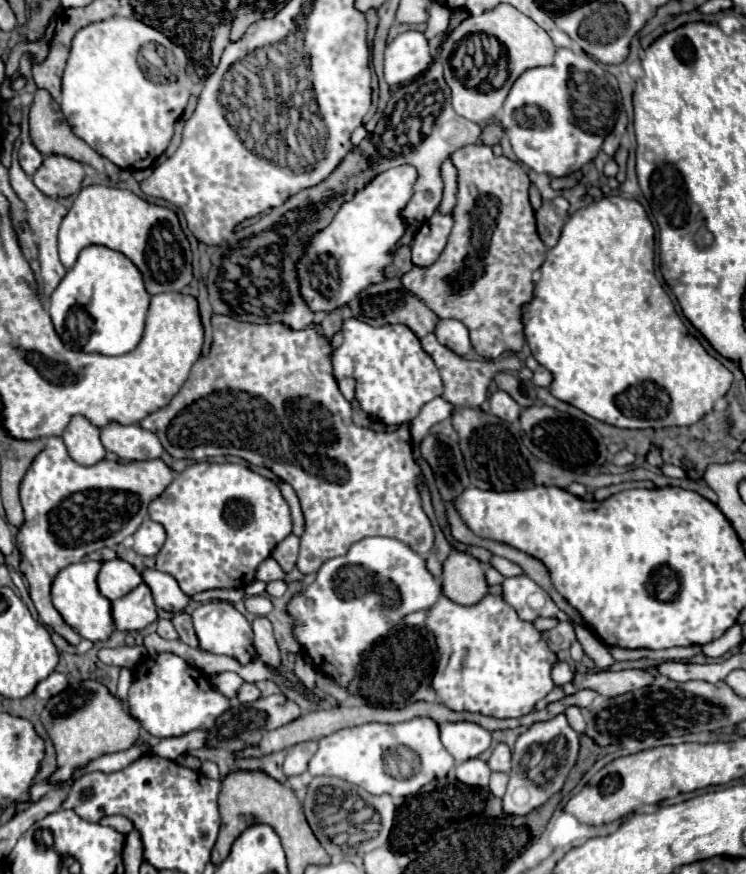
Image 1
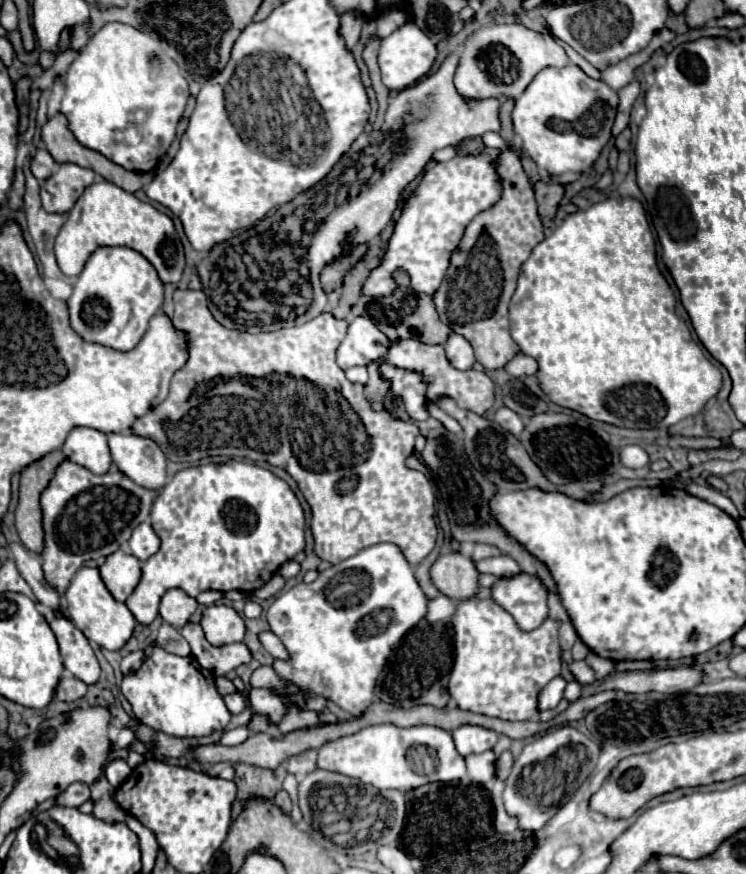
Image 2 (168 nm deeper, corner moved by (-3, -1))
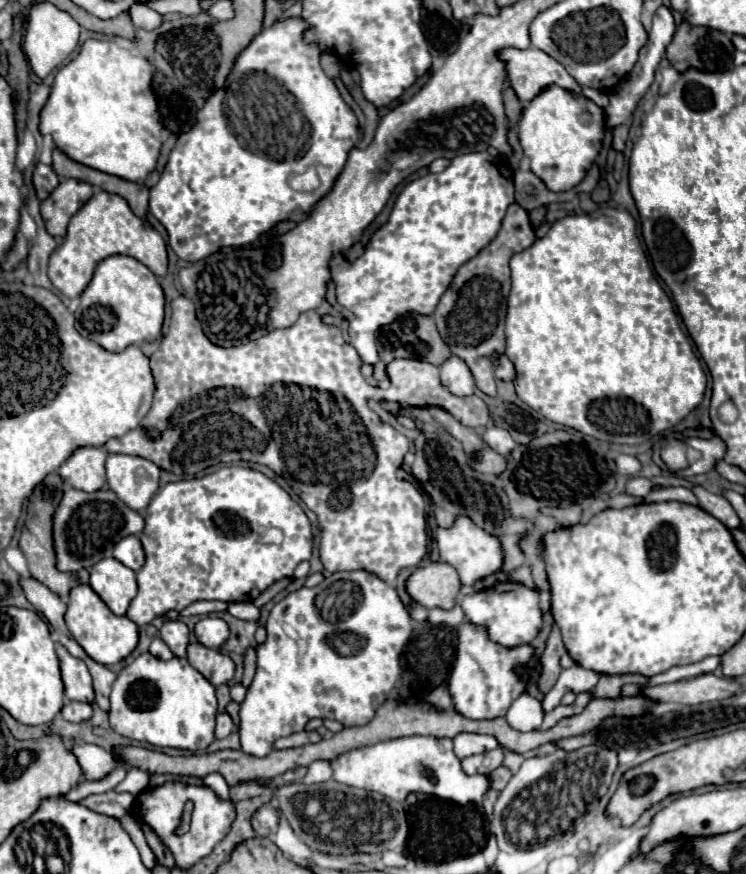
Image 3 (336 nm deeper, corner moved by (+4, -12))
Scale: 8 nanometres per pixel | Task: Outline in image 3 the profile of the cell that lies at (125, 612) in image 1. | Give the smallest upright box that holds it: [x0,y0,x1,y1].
[128,467,312,625]

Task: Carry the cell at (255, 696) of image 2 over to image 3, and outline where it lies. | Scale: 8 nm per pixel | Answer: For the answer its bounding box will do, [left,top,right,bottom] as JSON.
[240,571,412,757]

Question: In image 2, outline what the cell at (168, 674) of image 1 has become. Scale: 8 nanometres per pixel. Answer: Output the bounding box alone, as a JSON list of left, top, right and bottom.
[121,646,231,738]

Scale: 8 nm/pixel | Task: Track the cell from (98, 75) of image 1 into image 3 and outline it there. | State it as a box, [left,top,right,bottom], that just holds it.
[40,39,164,183]

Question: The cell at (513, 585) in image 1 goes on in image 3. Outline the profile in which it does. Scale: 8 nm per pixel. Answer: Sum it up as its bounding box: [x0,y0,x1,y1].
[460,581,542,647]

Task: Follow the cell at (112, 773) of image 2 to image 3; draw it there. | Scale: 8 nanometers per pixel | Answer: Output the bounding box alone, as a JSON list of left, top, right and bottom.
[71,744,122,781]

